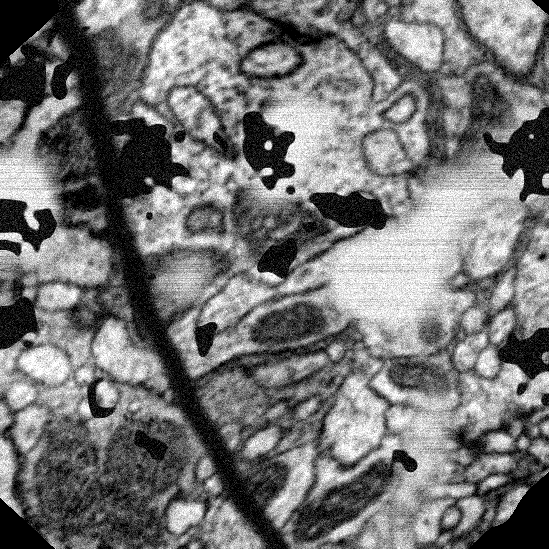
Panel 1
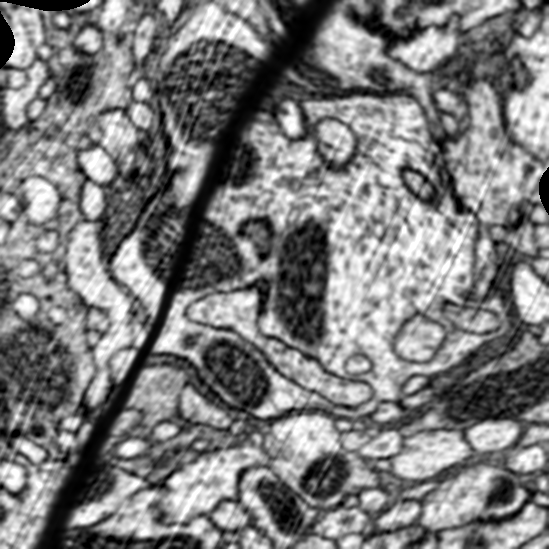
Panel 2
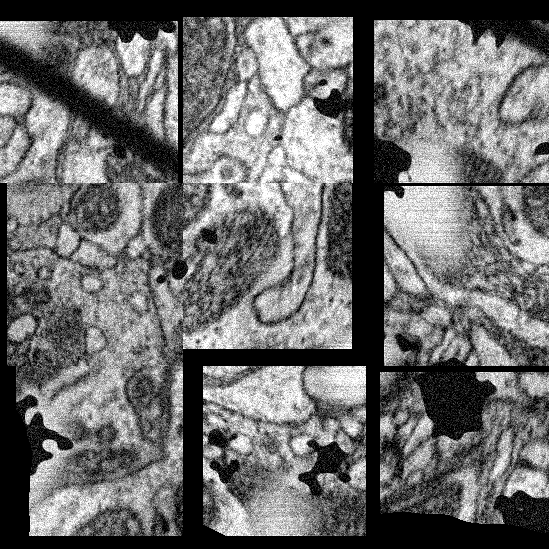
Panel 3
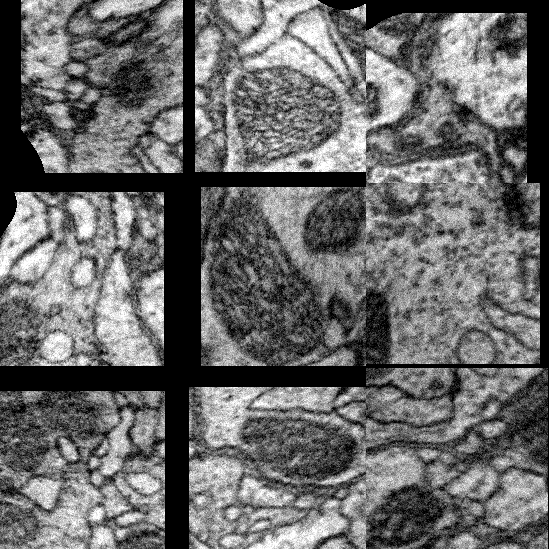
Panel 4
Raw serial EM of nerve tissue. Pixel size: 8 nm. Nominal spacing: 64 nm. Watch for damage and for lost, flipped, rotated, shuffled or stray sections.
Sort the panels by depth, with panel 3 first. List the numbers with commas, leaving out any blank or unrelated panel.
3, 4, 2, 1

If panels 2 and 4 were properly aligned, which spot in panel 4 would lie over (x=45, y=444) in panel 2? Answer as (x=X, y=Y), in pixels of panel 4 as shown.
(x=76, y=468)

